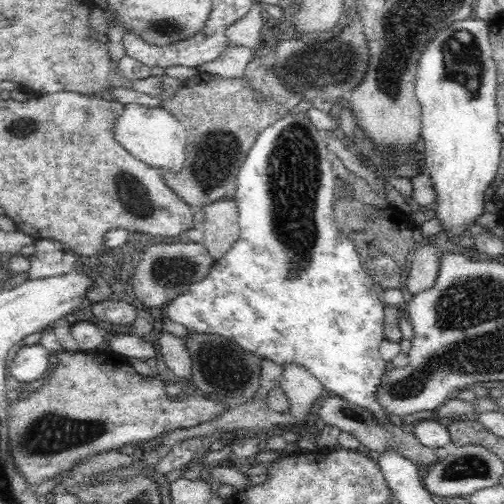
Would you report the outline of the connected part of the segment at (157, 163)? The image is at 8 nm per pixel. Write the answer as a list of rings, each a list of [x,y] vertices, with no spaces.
[[[126,104],[125,110],[114,125],[114,134],[119,145],[136,159],[159,170],[180,172],[187,156],[187,139],[184,125],[164,109],[146,108]]]

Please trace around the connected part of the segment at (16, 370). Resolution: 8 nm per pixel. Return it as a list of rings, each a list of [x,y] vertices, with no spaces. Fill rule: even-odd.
[[[42,343],[24,345],[7,370],[16,380],[26,384],[33,384],[45,376],[49,369],[48,357],[50,351]]]

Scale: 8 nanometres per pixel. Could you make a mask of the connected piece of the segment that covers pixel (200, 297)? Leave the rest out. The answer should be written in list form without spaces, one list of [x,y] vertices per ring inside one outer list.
[[[300,112],[298,116],[277,119],[269,127],[266,127],[266,130],[259,134],[257,142],[252,146],[237,174],[234,197],[239,212],[239,236],[236,242],[221,259],[215,261],[215,270],[211,270],[203,280],[192,284],[186,292],[171,300],[171,304],[167,308],[167,315],[174,322],[182,324],[188,331],[200,334],[218,334],[220,337],[240,345],[244,350],[255,354],[256,357],[272,360],[278,366],[290,362],[303,366],[323,384],[326,391],[334,392],[336,396],[370,411],[374,418],[381,420],[381,422],[393,422],[395,417],[375,400],[375,394],[387,373],[385,371],[387,362],[379,353],[381,342],[385,339],[383,333],[385,305],[378,297],[381,293],[380,288],[373,282],[373,277],[370,277],[365,271],[366,267],[361,262],[361,258],[358,257],[355,244],[337,226],[335,212],[332,208],[335,180],[335,173],[330,163],[332,157],[333,154],[328,151],[323,133],[314,128],[313,122],[304,112]]]

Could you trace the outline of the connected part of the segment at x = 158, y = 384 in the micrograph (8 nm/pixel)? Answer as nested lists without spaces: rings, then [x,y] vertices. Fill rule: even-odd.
[[[60,351],[57,353],[57,356],[60,358],[60,363],[56,365],[56,368],[54,368],[52,372],[50,372],[46,384],[44,384],[40,390],[36,388],[36,392],[32,392],[30,398],[26,398],[26,400],[18,400],[18,402],[14,402],[10,408],[7,408],[8,433],[10,437],[8,448],[10,449],[11,458],[15,462],[19,473],[26,479],[27,485],[30,486],[39,486],[43,482],[50,480],[50,478],[54,478],[56,474],[60,474],[60,472],[64,472],[64,470],[72,469],[79,461],[84,461],[88,457],[96,456],[98,453],[116,451],[118,446],[126,446],[126,444],[137,442],[144,443],[155,436],[160,436],[160,434],[174,429],[198,426],[198,424],[208,422],[209,420],[212,420],[212,418],[220,416],[222,412],[231,407],[231,404],[228,403],[228,401],[216,400],[213,397],[208,397],[207,395],[202,395],[198,392],[195,393],[198,400],[194,400],[194,393],[192,393],[192,400],[186,402],[186,406],[184,406],[184,402],[174,400],[167,395],[165,389],[166,383],[154,376],[140,376],[140,374],[136,373],[130,365],[128,358],[119,354],[110,352],[110,364],[100,364],[100,366],[98,366],[98,360],[96,360],[94,354],[82,354],[82,352],[70,354],[66,351]]]

